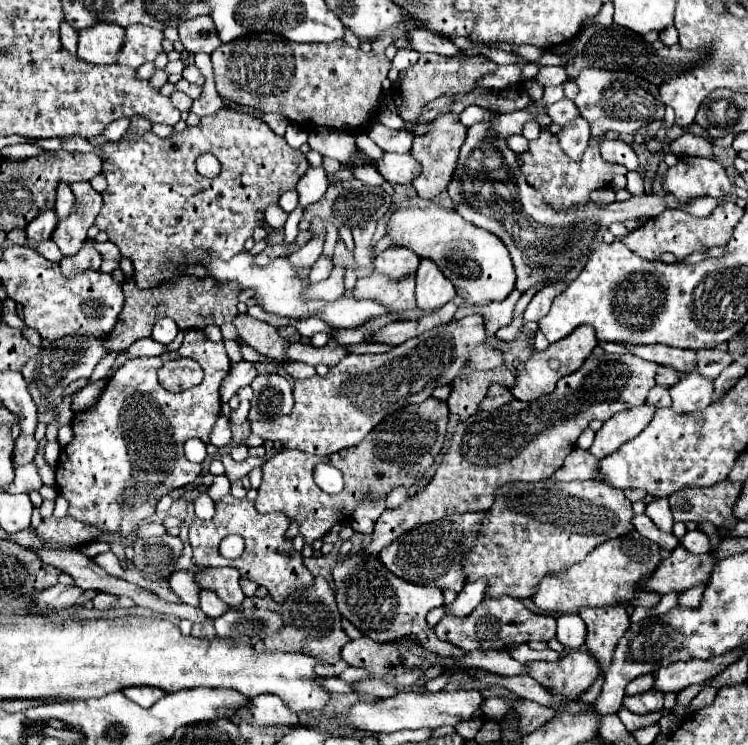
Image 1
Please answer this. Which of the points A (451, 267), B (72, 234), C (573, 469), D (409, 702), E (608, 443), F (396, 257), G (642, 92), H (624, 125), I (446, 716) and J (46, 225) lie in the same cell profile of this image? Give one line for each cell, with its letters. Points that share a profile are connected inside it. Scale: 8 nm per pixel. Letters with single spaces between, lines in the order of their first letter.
A
B
C
D I
E
F
G H
J

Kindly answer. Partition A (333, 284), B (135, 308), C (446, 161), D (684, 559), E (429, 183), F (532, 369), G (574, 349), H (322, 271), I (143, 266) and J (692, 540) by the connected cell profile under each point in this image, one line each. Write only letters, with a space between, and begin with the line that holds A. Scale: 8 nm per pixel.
A
B
C E
D
F G
H
I
J

